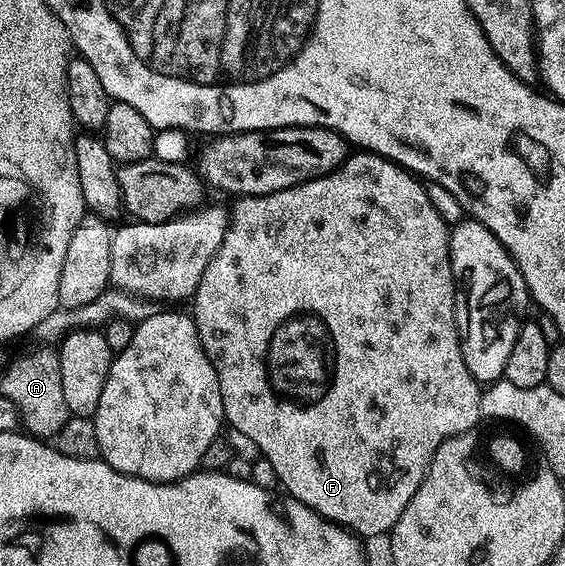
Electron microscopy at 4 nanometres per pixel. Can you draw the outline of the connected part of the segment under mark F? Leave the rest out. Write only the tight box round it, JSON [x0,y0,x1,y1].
[192,152,483,539]

